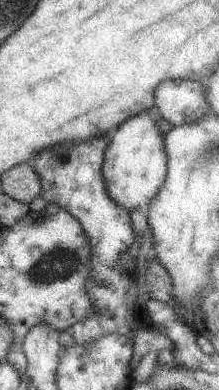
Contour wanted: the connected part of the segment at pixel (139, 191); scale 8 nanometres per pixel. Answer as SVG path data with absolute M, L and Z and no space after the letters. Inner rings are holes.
M145 110L130 117L109 135L102 163L102 176L108 195L130 214L141 206L147 206L167 179L164 136L148 114L149 110Z

